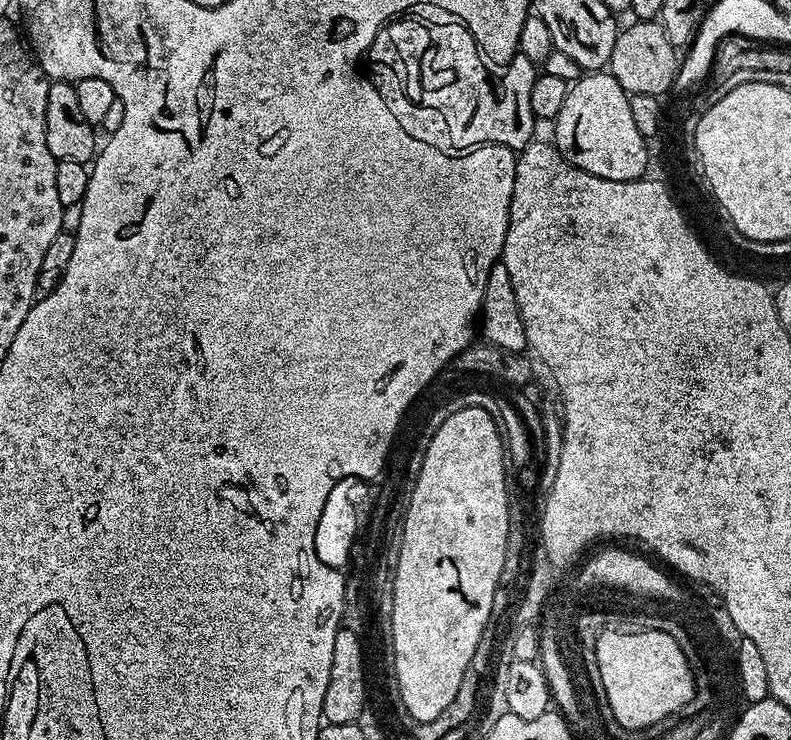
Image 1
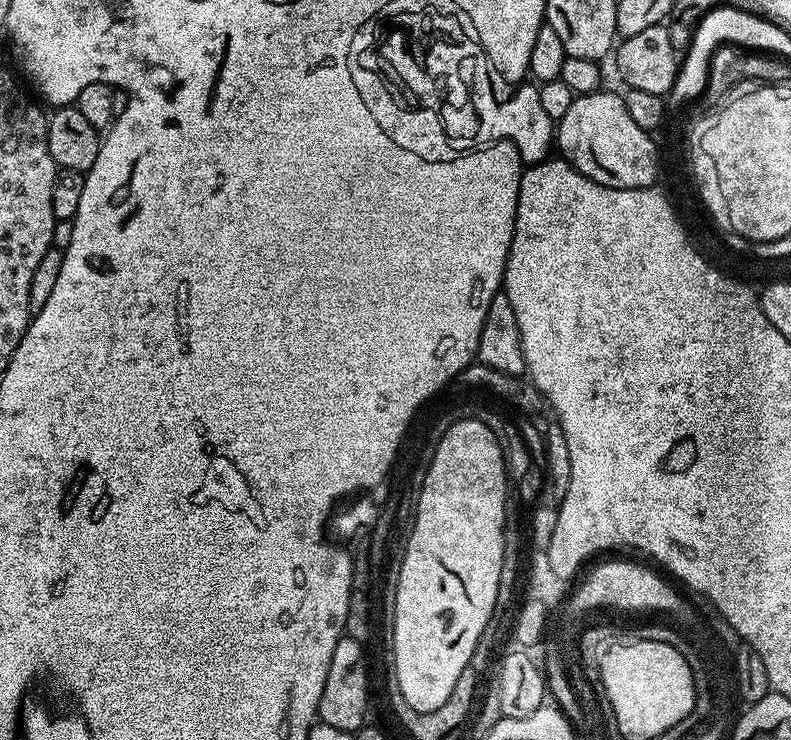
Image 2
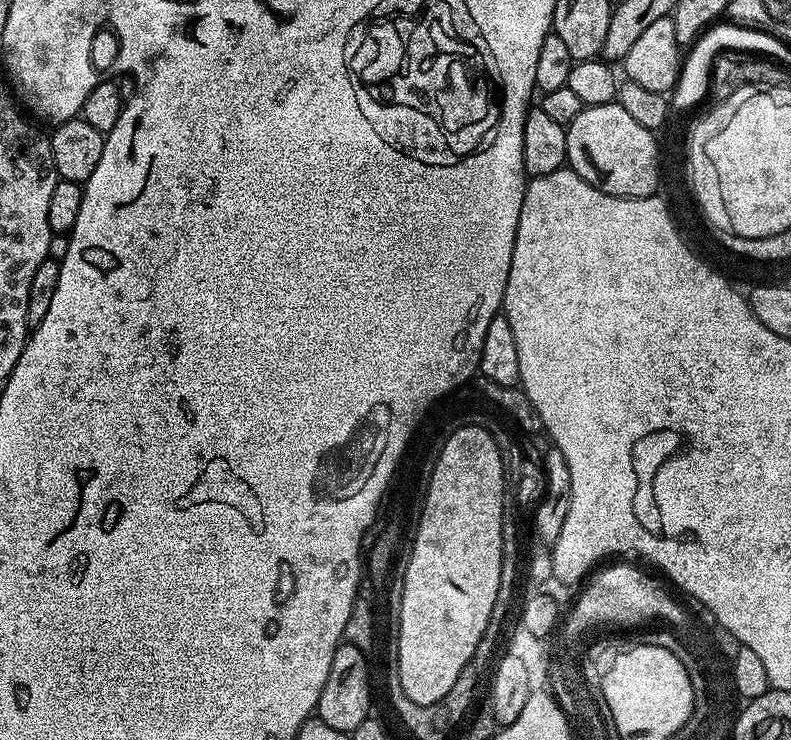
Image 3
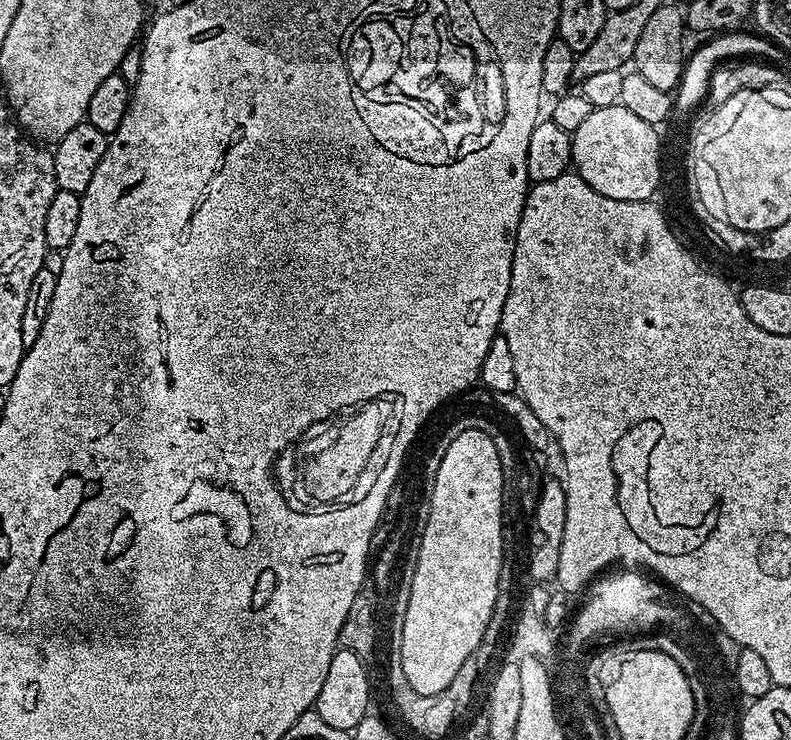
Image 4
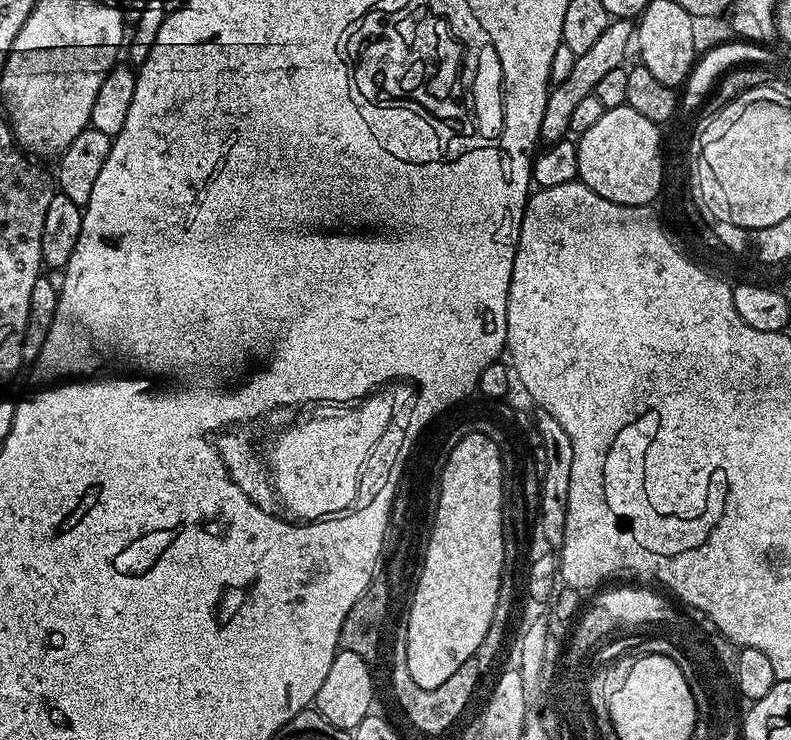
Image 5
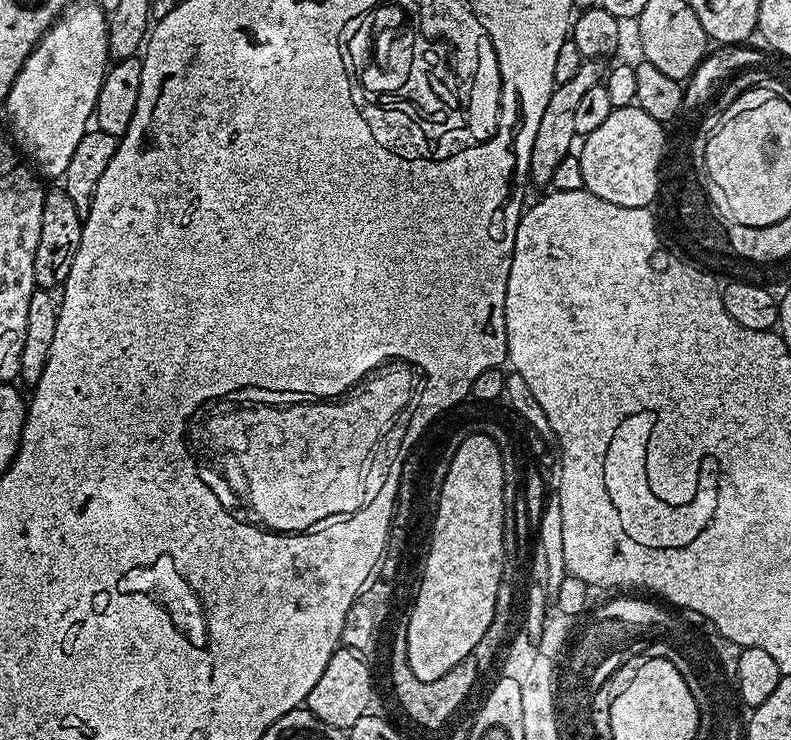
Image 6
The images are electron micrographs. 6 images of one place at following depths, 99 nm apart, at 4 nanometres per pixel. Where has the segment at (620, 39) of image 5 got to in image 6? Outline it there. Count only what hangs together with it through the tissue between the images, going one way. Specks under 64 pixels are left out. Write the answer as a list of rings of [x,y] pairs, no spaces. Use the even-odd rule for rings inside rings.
[[[603,59],[584,60],[578,68],[578,74],[574,74],[574,78],[570,78],[570,82],[562,82],[553,88],[550,94],[550,102],[546,102],[546,110],[542,113],[538,135],[534,138],[534,150],[530,150],[528,175],[533,185],[535,183],[545,184],[545,186],[551,185],[554,170],[562,162],[562,158],[569,156],[578,140],[574,130],[576,108],[580,105],[581,99],[590,90],[594,90],[594,86],[602,83],[605,76],[606,64]],[[572,143],[574,143],[573,148]]]

